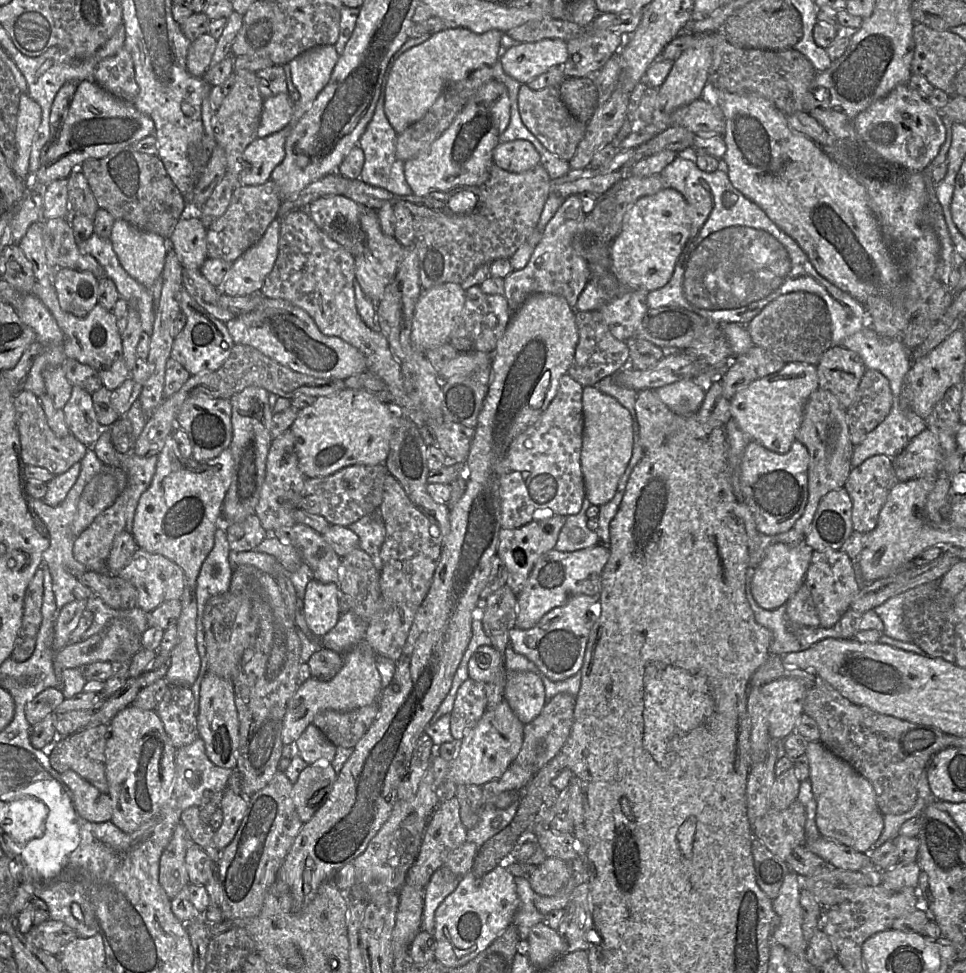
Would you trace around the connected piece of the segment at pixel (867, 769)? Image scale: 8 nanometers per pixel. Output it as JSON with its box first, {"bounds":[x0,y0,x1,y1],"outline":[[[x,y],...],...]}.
{"bounds":[750,655,950,815],"outline":[[[778,655],[768,656],[752,676],[750,686],[762,687],[786,677],[797,679],[803,685],[803,713],[817,723],[819,741],[871,783],[880,812],[897,815],[908,811],[916,802],[920,774],[935,753],[950,747],[950,735],[932,726],[879,714],[853,704],[815,673],[799,668],[787,669]]]}

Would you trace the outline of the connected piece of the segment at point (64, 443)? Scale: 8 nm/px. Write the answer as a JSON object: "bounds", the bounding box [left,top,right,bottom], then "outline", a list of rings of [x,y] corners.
{"bounds":[14,389,88,475],"outline":[[[24,389],[16,395],[14,407],[21,443],[21,458],[25,465],[45,468],[55,475],[60,475],[84,458],[88,446],[73,434],[65,437],[57,436],[46,421],[39,399],[32,392]]]}

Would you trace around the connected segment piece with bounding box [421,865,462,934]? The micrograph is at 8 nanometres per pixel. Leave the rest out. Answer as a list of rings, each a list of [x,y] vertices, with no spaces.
[[[442,865],[431,876],[424,891],[421,929],[434,934],[434,916],[437,907],[452,893],[462,877]]]

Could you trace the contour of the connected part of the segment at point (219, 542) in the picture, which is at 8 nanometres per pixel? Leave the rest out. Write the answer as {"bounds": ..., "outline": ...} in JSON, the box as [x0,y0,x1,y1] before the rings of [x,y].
{"bounds":[190,529,232,712],"outline":[[[217,529],[214,537],[214,546],[204,560],[196,587],[196,634],[195,641],[200,657],[200,671],[194,684],[190,687],[194,697],[194,712],[199,712],[201,682],[207,672],[207,656],[202,623],[206,602],[214,595],[229,590],[232,569],[229,562],[230,547],[225,529]]]}

